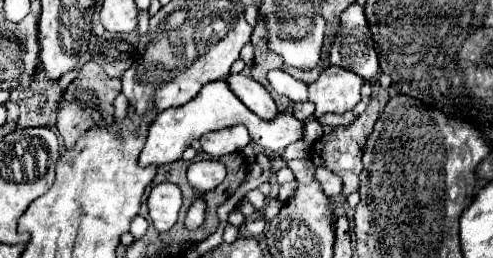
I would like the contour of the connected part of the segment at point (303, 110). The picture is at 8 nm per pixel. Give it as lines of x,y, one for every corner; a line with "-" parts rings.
306,101
306,103
294,103
292,115
294,115
296,119
300,119
300,121
312,119
312,115
314,115
314,103
310,103
310,101

